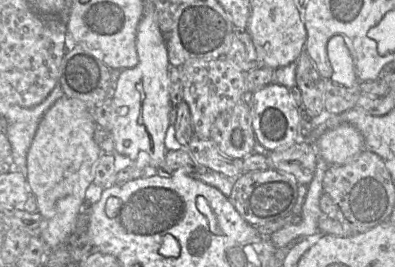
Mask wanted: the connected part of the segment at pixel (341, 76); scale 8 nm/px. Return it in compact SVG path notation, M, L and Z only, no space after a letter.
M339 34L332 36L327 42L326 50L333 70L330 79L336 84L359 87L360 81L356 75L354 59L343 36Z

